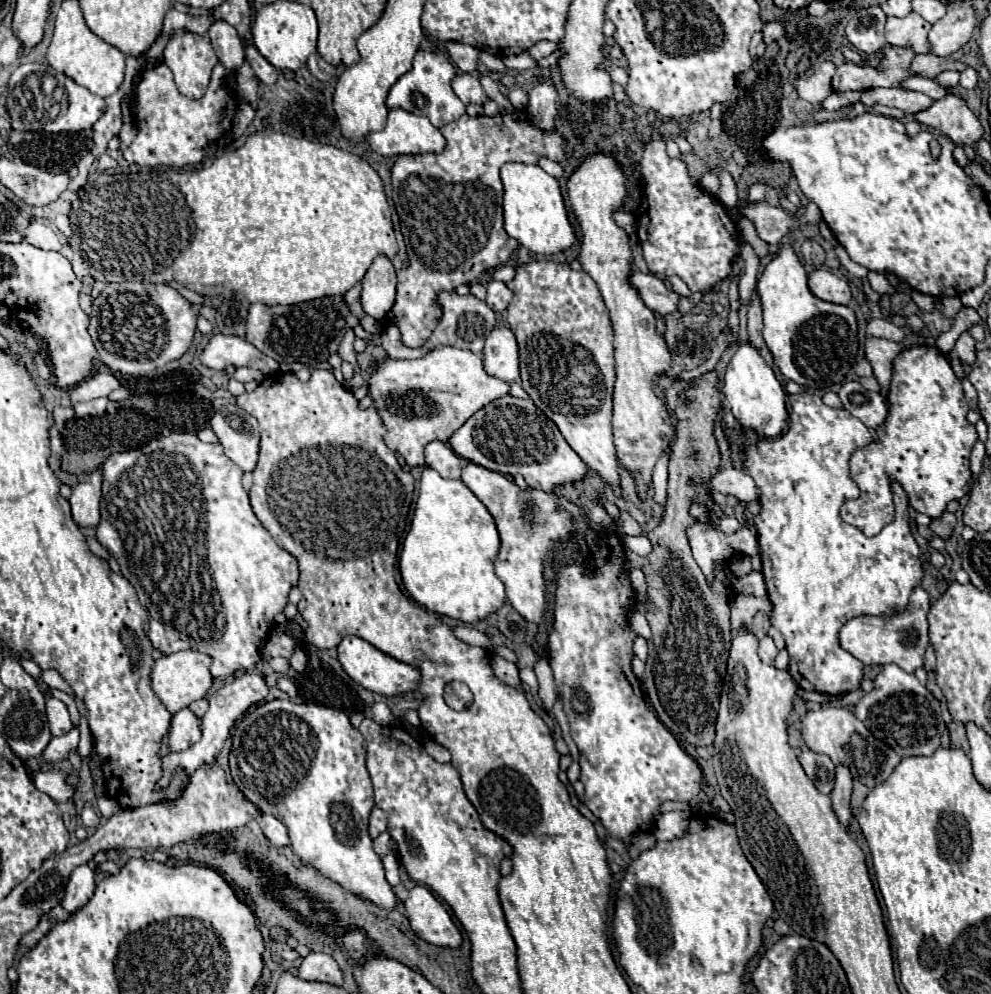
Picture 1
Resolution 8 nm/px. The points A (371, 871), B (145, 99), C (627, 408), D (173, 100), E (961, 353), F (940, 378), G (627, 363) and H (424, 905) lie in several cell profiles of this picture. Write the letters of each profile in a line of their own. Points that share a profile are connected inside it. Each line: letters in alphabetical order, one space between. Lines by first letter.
A
B D
C G
E
F
H

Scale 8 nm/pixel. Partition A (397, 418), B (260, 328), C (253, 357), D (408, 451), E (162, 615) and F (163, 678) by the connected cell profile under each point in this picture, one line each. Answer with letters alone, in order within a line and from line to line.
A D
B
C
E
F

